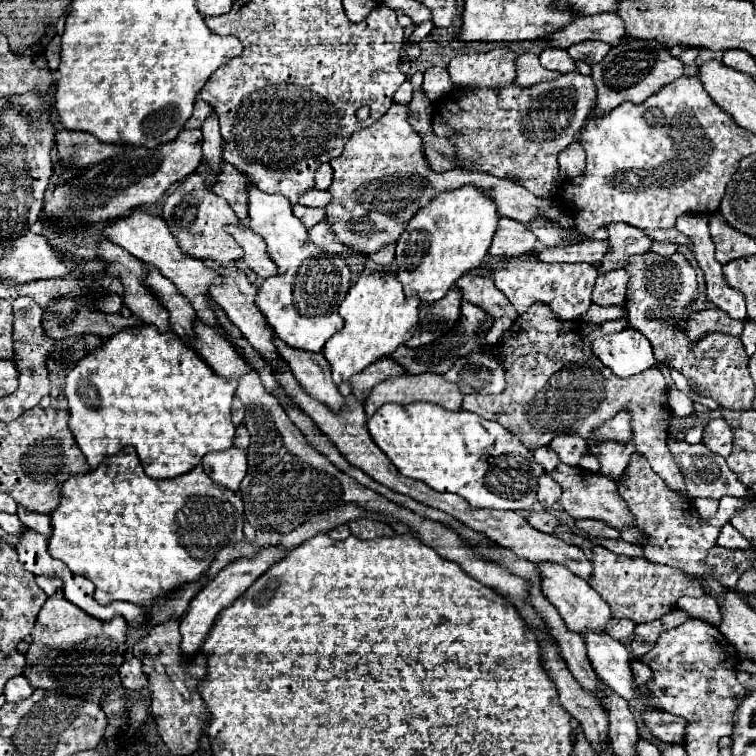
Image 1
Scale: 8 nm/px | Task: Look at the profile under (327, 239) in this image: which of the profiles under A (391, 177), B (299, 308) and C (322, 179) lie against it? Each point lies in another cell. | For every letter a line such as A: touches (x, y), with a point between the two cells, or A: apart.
A: touches (335, 236)
B: touches (321, 246)
C: apart

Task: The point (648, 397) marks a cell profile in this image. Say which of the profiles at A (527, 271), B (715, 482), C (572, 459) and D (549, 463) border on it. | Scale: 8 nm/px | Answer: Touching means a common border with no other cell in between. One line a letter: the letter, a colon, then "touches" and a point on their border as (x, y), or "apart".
A: touches (551, 311)
B: touches (676, 464)
C: touches (573, 433)
D: touches (540, 447)

